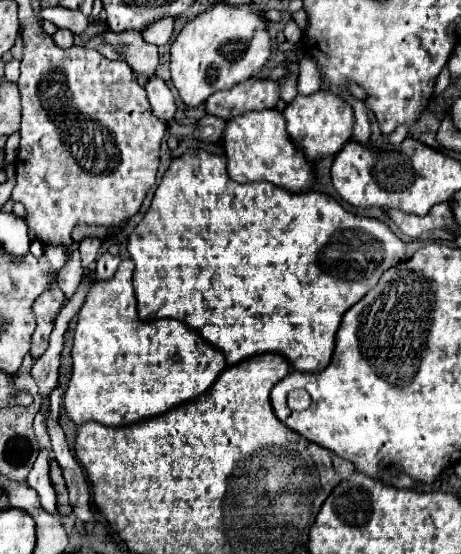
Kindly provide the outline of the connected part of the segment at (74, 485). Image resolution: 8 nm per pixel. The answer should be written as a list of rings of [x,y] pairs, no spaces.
[[[45,412],[45,424],[49,428],[49,438],[51,438],[51,448],[55,452],[55,460],[59,462],[59,466],[63,470],[73,514],[85,522],[85,520],[93,518],[95,514],[91,510],[91,492],[89,492],[89,484],[83,474],[83,468],[75,460],[75,456],[65,440],[65,432],[63,432],[59,420],[51,416],[51,412]]]

